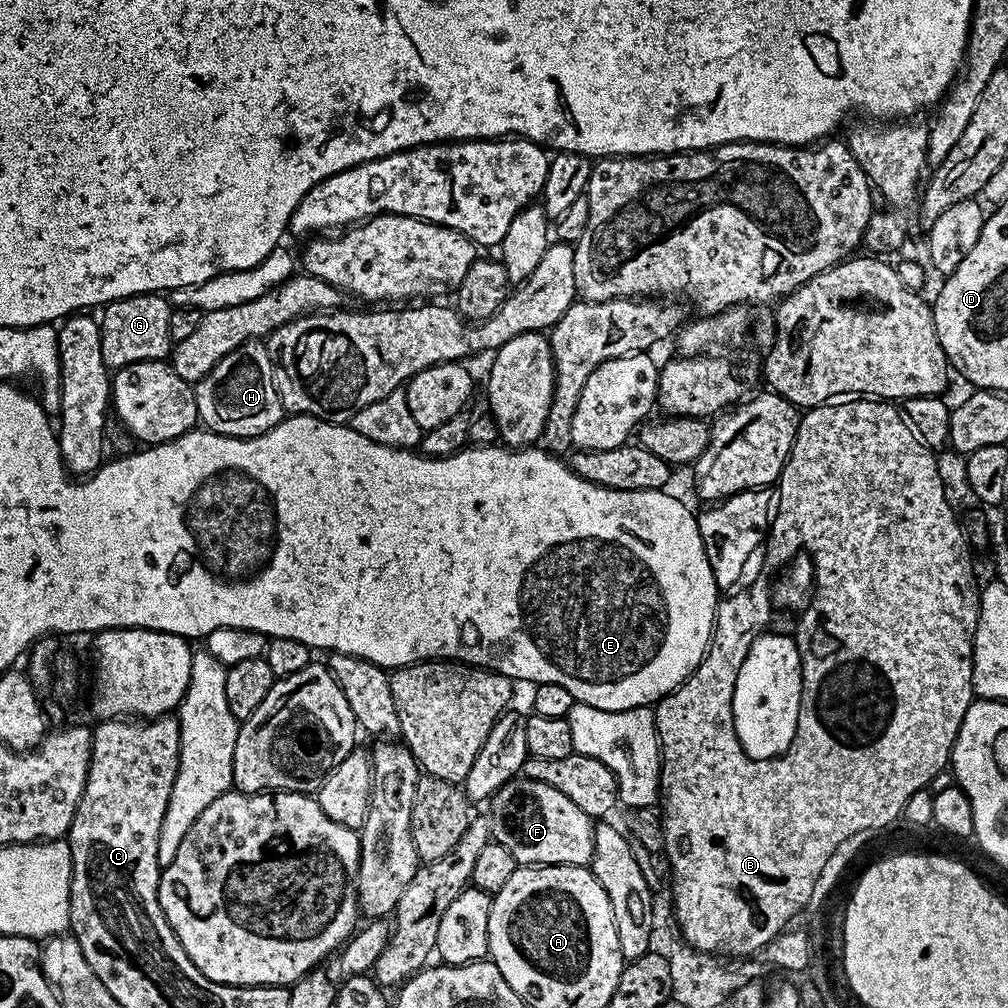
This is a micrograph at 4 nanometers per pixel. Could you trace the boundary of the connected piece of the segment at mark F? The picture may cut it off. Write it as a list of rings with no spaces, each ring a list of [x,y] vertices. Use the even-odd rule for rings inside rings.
[[[517,778],[506,782],[490,801],[491,839],[514,854],[517,865],[588,866],[595,854],[593,821],[561,791],[544,781]]]

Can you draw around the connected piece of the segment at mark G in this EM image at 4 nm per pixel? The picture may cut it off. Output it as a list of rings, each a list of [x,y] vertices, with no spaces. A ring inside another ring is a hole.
[[[145,294],[113,300],[99,317],[102,334],[102,362],[110,370],[125,368],[138,362],[169,359],[174,347],[170,338],[170,314],[173,305],[163,295]]]

